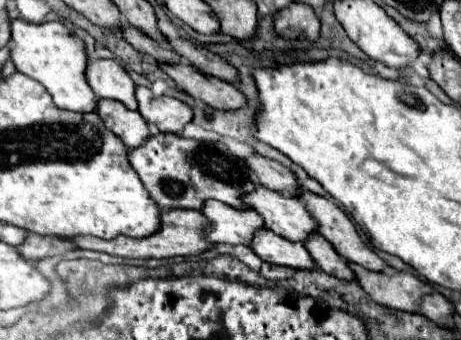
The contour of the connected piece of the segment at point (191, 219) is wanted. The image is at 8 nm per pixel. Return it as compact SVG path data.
M172 209L172 211L164 211L162 213L162 225L156 233L152 233L152 237L142 237L142 239L134 239L134 237L114 237L112 241L104 241L100 237L70 237L68 241L72 241L76 247L82 249L94 249L94 251L104 251L110 255L118 255L118 257L176 257L176 255L198 255L200 251L204 251L210 243L202 237L202 227L204 227L204 215L200 211L192 211L192 209Z

